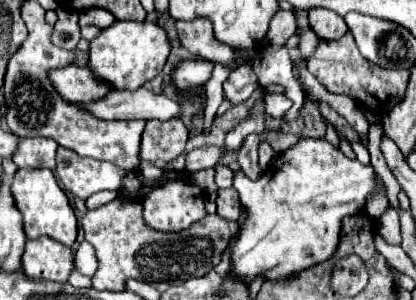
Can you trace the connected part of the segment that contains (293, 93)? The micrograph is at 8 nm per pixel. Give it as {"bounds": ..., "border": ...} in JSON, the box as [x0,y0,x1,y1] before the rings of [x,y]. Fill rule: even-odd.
{"bounds":[252,32,304,122],"border":[[[295,32],[286,44],[276,52],[260,52],[252,64],[258,80],[262,86],[268,84],[282,84],[286,88],[286,96],[293,101],[293,106],[283,117],[285,122],[296,120],[300,106],[304,104],[304,94],[298,84],[298,80],[292,74],[292,60],[288,54],[291,48],[297,48],[300,41],[299,35]]]}

